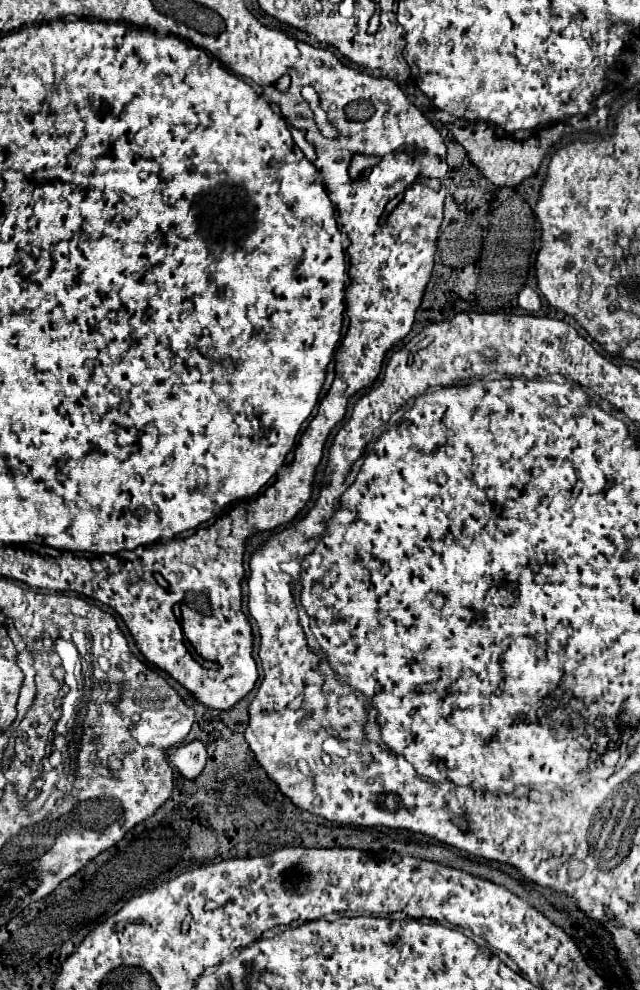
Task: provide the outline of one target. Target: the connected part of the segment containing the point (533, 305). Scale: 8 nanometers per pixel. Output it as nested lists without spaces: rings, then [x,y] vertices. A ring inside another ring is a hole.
[[[524,286],[522,292],[518,294],[518,306],[520,306],[522,310],[530,312],[530,314],[532,314],[532,312],[538,312],[538,310],[540,310],[540,296],[536,294],[534,288]]]

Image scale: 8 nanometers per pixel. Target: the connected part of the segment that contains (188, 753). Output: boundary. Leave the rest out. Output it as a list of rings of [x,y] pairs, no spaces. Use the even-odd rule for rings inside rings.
[[[190,742],[176,748],[172,764],[182,772],[182,776],[198,776],[206,766],[206,748],[202,742]]]

